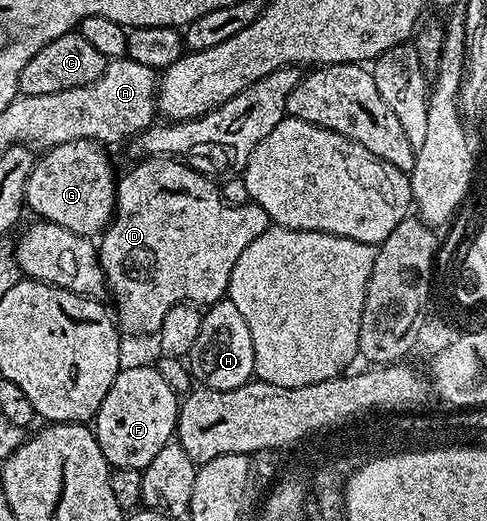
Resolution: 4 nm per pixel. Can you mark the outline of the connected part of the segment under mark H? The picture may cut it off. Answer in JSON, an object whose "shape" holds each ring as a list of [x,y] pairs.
{"shape":[[[222,298],[204,309],[199,334],[188,354],[187,363],[194,381],[206,388],[235,390],[254,379],[255,346],[251,342],[251,330],[235,302]]]}

